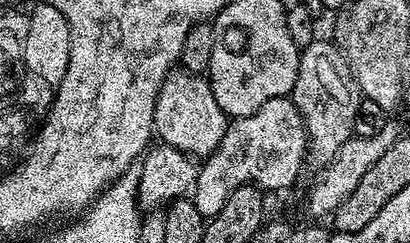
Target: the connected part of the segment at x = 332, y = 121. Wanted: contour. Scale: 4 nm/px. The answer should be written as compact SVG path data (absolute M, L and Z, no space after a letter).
M316 39L309 44L302 46L300 66L297 70L296 85L292 87L289 94L291 101L299 108L301 119L307 128L307 152L310 160L316 161L316 166L322 167L331 162L341 151L341 147L354 134L354 120L357 119L361 94L359 84L345 59L345 55L340 51L334 40Z

